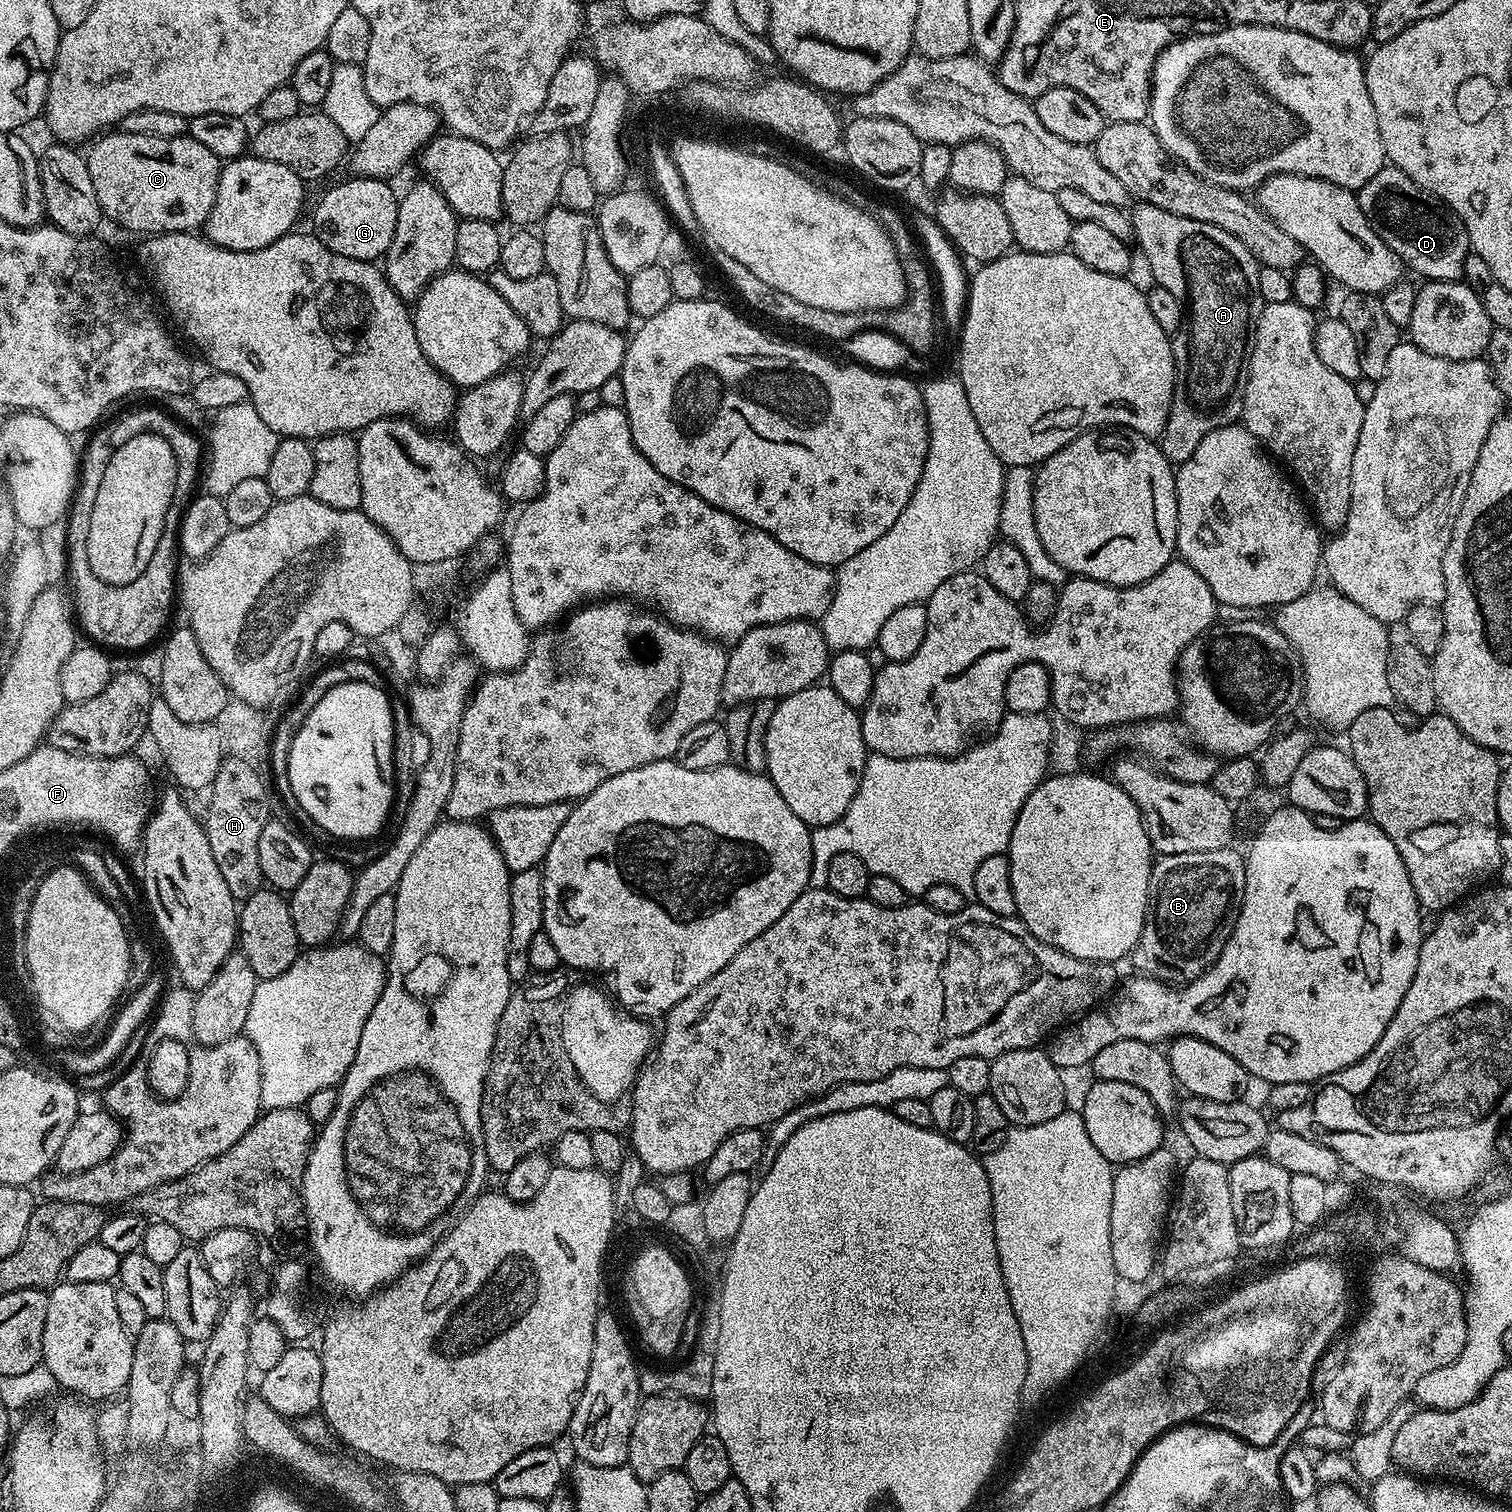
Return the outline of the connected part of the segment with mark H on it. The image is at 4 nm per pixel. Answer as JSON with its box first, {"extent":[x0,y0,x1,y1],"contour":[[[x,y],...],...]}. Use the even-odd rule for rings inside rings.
{"extent":[206,758,270,902],"contour":[[[224,758],[210,787],[212,805],[208,808],[206,819],[210,850],[214,853],[214,862],[218,862],[218,870],[222,870],[226,887],[238,902],[250,899],[265,883],[262,862],[258,862],[258,834],[262,834],[270,819],[270,788],[266,780],[264,785],[264,780],[265,777],[254,770],[254,766],[246,766],[246,762],[241,760]]]}

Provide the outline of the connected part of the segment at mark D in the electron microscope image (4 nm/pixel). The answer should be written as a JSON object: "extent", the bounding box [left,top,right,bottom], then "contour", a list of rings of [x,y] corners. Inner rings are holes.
{"extent":[1358,166,1470,281],"contour":[[[1386,166],[1366,182],[1366,186],[1358,189],[1358,199],[1362,206],[1362,214],[1370,222],[1370,226],[1375,232],[1380,233],[1380,237],[1398,254],[1398,258],[1404,261],[1409,269],[1412,268],[1418,275],[1424,276],[1425,281],[1430,280],[1460,280],[1464,275],[1464,263],[1470,255],[1470,245],[1466,226],[1461,222],[1451,210],[1441,202],[1436,196],[1432,196],[1422,186],[1418,186],[1402,170]]]}

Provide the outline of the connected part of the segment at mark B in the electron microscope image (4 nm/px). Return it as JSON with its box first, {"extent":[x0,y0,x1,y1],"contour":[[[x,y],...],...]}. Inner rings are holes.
{"extent":[1130,846,1246,986],"contour":[[[1229,846],[1198,854],[1157,855],[1152,861],[1148,913],[1130,961],[1137,973],[1173,986],[1197,980],[1222,954],[1240,913],[1246,874],[1245,857]]]}

